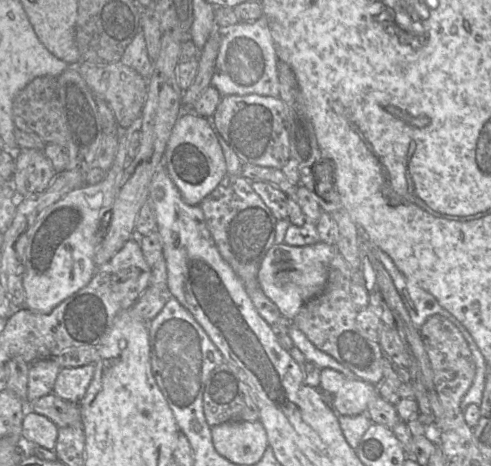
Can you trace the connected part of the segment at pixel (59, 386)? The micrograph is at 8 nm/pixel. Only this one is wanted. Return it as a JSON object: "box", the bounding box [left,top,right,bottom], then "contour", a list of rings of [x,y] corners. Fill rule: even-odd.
{"box":[52,363,94,404],"contour":[[[94,363],[75,368],[62,368],[57,375],[52,392],[65,401],[78,404],[85,396],[94,371]]]}

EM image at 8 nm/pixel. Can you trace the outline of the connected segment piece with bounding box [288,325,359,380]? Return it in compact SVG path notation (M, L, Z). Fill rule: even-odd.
M291 325L288 334L294 343L294 347L288 352L298 364L303 365L306 361L310 361L320 369L334 369L348 379L359 379L351 370L340 364L332 356L319 350L296 326Z

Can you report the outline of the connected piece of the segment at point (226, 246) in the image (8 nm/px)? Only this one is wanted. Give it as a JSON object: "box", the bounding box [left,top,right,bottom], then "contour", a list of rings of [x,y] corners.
{"box":[200,174,283,325],"contour":[[[226,174],[218,186],[202,200],[200,207],[219,253],[241,279],[257,312],[268,324],[272,325],[283,316],[277,305],[264,294],[258,281],[258,272],[264,256],[275,244],[277,219],[252,188],[250,181],[241,175]]]}

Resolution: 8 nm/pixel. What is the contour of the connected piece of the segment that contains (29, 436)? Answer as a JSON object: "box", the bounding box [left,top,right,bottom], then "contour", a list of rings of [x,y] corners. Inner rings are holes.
{"box":[22,410,58,450],"contour":[[[27,410],[22,422],[22,440],[25,444],[37,444],[53,450],[58,436],[58,427],[47,417]]]}

